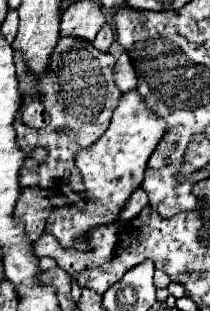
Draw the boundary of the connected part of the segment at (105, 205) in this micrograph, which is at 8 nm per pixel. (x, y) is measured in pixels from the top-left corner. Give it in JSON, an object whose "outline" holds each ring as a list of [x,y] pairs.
{"outline":[[[134,89],[122,93],[108,131],[92,147],[80,151],[76,157],[76,167],[82,173],[86,191],[92,195],[92,199],[86,201],[86,211],[78,211],[74,207],[54,207],[46,223],[46,231],[52,233],[62,247],[80,247],[76,241],[78,235],[84,235],[92,227],[114,223],[126,199],[142,185],[148,159],[162,135],[166,135],[166,121],[162,121],[162,117],[154,115],[154,111],[142,103],[138,91]]]}

